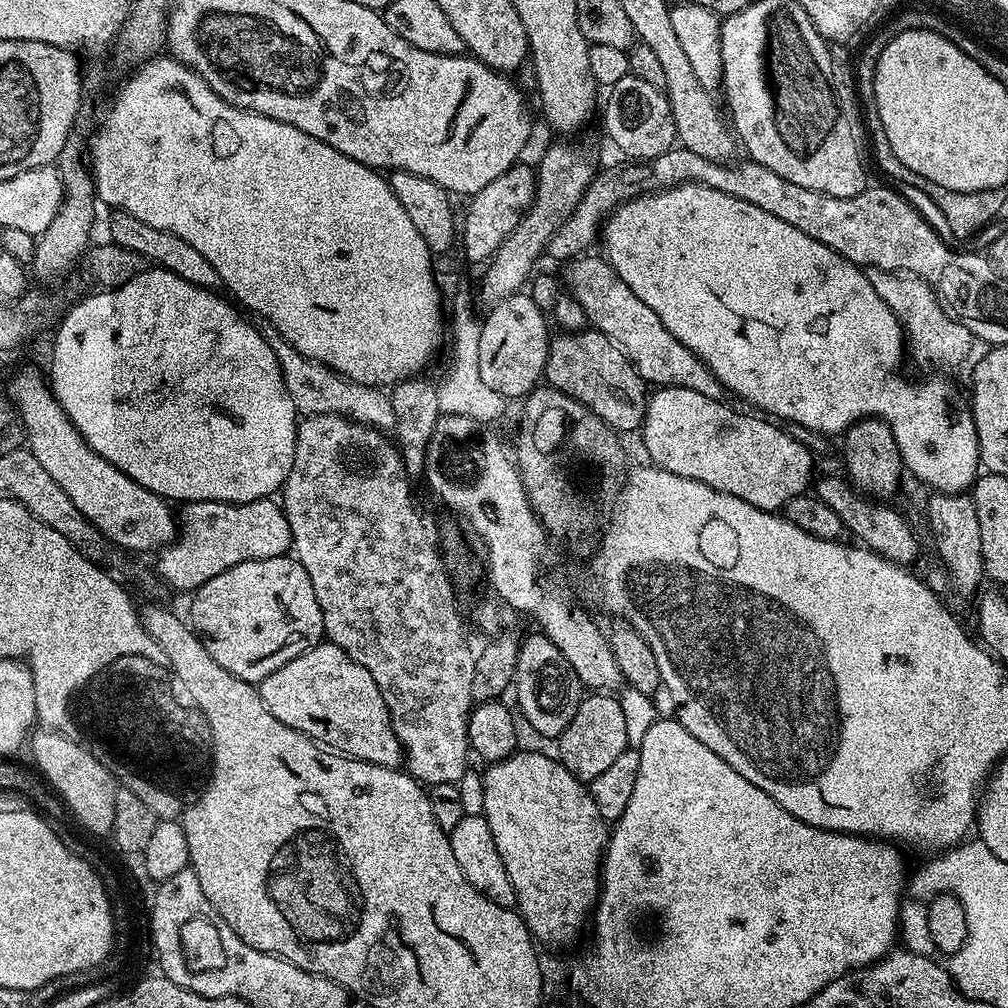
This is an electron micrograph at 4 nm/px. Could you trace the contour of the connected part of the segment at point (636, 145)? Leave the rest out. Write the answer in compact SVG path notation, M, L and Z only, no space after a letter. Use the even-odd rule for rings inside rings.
M631 74L614 82L607 89L608 101L603 101L604 128L612 144L628 160L653 160L658 154L666 154L676 143L676 127L667 95L661 89L650 86L642 78Z

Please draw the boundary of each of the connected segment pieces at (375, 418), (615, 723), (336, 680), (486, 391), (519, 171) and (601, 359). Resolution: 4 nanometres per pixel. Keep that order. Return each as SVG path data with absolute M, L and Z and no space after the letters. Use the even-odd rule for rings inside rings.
M279 334L269 335L267 339L280 363L286 390L301 417L346 416L357 424L367 424L368 427L377 430L394 429L394 410L387 391L371 388L353 380L345 380L333 368L306 358L297 348L287 344Z
M588 694L583 697L574 714L570 718L570 726L558 738L560 744L560 753L558 759L574 778L581 782L590 782L598 778L610 767L618 754L622 754L630 747L628 740L628 716L624 713L624 708L615 700L612 694Z
M327 642L315 644L309 652L286 662L286 666L260 681L258 691L266 710L270 710L278 722L298 730L317 744L354 760L365 760L367 764L377 764L383 768L401 767L402 749L392 729L386 702L374 678L370 678L370 670L366 670L366 666L358 666L354 658L338 646Z
M460 276L456 280L456 289L452 292L452 324L450 320L450 336L452 332L452 357L448 360L448 373L444 381L438 384L438 406L441 413L450 416L465 416L479 420L488 426L504 412L505 397L500 396L482 379L478 371L478 342L482 339L481 321L472 313L474 292L468 289L468 280Z
M517 162L506 174L498 174L490 186L482 186L467 201L468 210L462 216L462 227L458 232L458 240L464 243L464 256L472 264L483 265L492 259L502 246L504 237L508 236L522 222L528 213L528 207L536 196L536 173L524 162Z
M595 330L560 334L557 337L548 345L544 367L547 383L574 398L576 403L583 404L617 433L632 432L635 428L637 431L644 423L650 392L622 349L606 338L606 334Z

